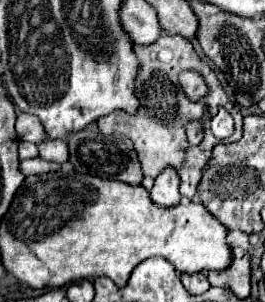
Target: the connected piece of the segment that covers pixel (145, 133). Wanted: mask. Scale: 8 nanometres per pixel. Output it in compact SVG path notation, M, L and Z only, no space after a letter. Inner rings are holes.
M162 35L162 39L158 39L158 43L152 43L150 47L134 47L134 51L140 59L138 99L142 99L142 107L138 109L138 115L126 115L124 111L114 111L114 113L98 119L98 127L104 135L120 133L120 135L126 135L128 139L132 139L136 153L138 153L138 159L140 159L140 165L142 165L142 173L146 177L156 177L166 167L174 167L174 171L180 177L180 193L188 199L194 199L196 185L200 183L202 171L210 161L212 147L218 143L240 141L240 137L242 137L240 107L228 99L216 73L206 63L202 63L202 59L194 51L192 43L188 39L184 39L182 35ZM182 69L198 69L206 77L210 93L200 103L188 101L184 91L180 89L178 75L182 73ZM206 107L208 107L208 117L204 113ZM220 107L224 107L234 117L234 133L228 139L216 139L210 133L210 129L206 129L204 141L198 147L192 147L186 139L186 131L184 131L186 123L192 119L200 119L200 121L210 123L210 119L218 113Z

